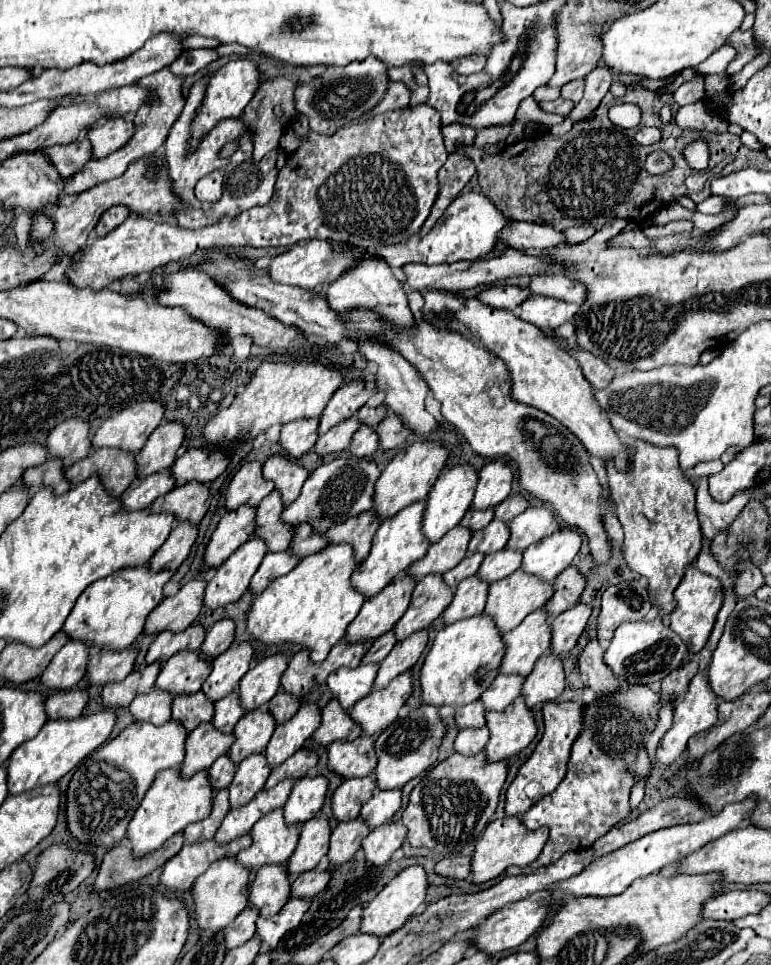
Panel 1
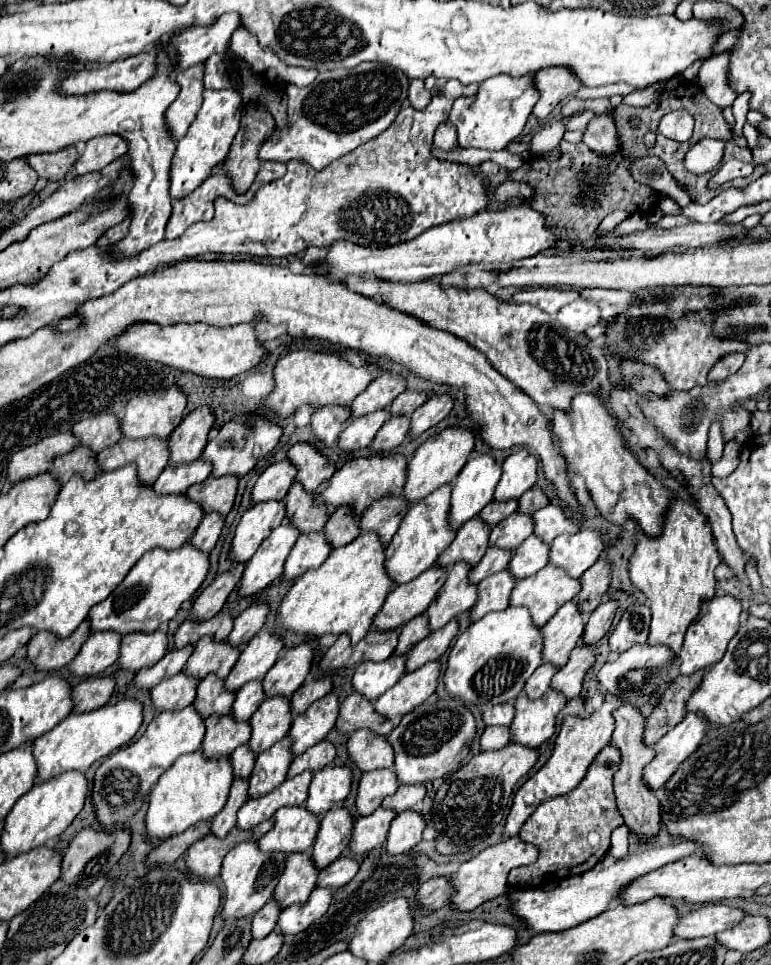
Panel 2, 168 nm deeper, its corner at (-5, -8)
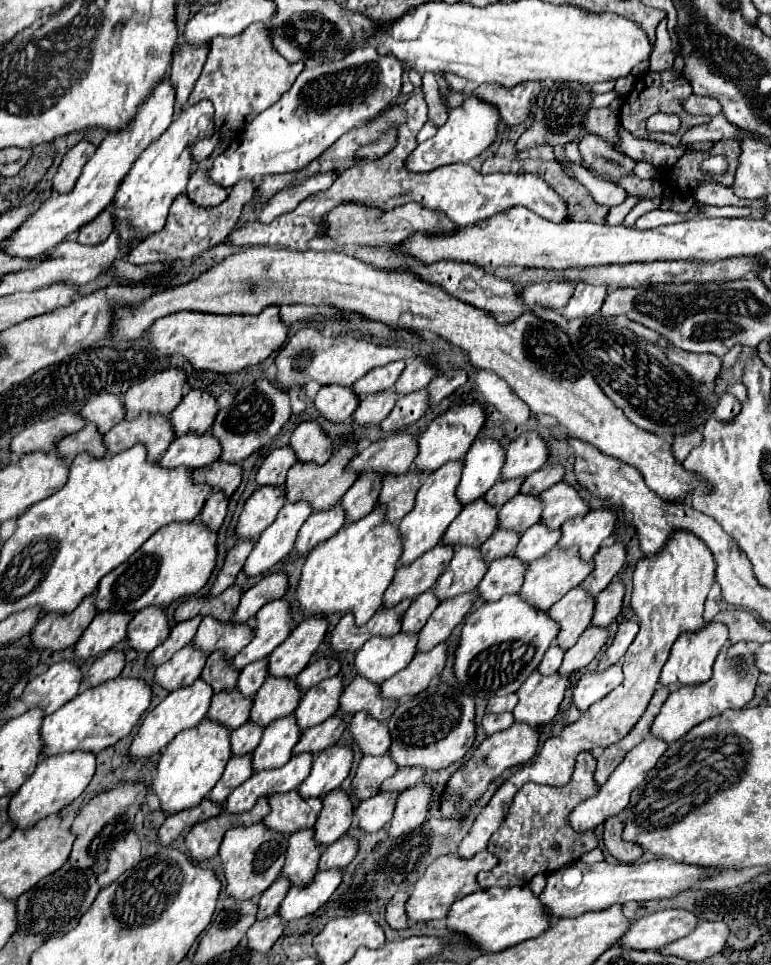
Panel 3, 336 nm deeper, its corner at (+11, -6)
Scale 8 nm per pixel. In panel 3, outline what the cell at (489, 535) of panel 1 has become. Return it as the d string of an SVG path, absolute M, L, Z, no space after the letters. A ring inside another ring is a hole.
M516 494L498 512L498 528L514 530L518 534L526 532L526 528L534 526L538 520L540 520L540 504L536 504L536 496Z

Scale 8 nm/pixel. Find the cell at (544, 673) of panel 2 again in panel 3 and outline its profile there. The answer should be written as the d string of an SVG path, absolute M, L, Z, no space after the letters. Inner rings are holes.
M550 646L548 648L548 652L544 654L544 658L542 658L542 662L538 664L538 672L542 674L542 676L550 676L552 672L556 672L556 668L560 666L560 662L562 662L562 656L564 656L564 650L560 650L558 646Z

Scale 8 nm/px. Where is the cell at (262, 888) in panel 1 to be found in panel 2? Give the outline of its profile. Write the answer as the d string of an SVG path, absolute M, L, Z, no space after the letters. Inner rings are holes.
M310 852L306 854L290 854L286 862L286 870L276 886L274 898L280 902L282 908L308 900L310 892L316 888L318 868Z

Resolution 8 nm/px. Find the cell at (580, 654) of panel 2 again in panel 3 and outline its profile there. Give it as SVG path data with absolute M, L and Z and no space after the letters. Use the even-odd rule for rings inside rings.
M588 626L582 632L580 640L564 654L564 660L558 668L558 676L570 676L572 672L588 666L594 660L594 656L600 652L606 638L608 638L608 632L604 628Z

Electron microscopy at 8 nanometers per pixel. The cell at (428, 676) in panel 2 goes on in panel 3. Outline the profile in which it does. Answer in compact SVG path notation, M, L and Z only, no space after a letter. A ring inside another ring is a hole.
M438 644L430 652L416 654L408 668L400 670L396 676L388 678L380 684L380 696L400 700L404 696L416 696L424 690L434 676L442 672L446 664L446 644Z

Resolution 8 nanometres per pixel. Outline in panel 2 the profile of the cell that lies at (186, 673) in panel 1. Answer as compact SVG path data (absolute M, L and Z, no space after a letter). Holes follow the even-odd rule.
M200 638L200 642L196 642L194 652L190 656L190 660L186 662L186 672L188 674L196 674L196 678L204 678L206 674L214 672L218 678L226 678L232 670L232 666L236 664L238 656L240 656L242 648L232 646L228 640L216 642L214 638Z

